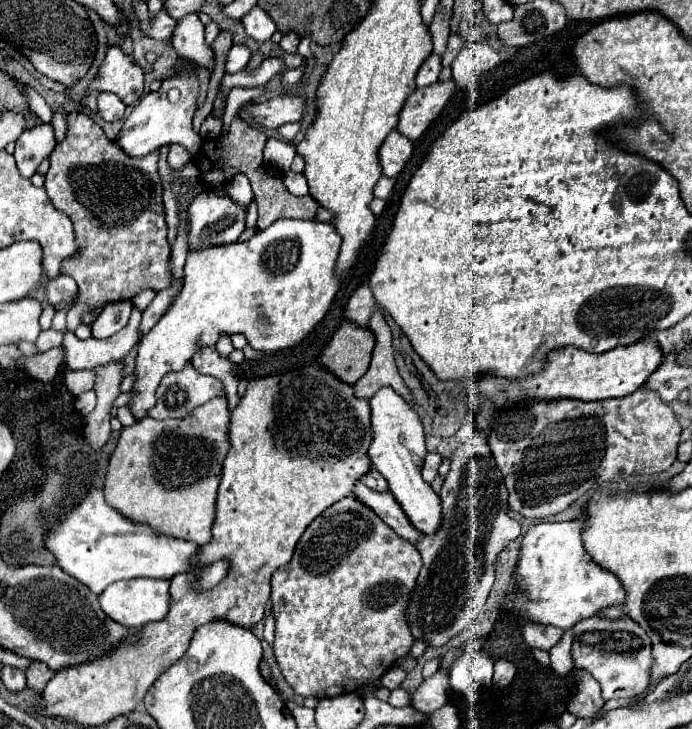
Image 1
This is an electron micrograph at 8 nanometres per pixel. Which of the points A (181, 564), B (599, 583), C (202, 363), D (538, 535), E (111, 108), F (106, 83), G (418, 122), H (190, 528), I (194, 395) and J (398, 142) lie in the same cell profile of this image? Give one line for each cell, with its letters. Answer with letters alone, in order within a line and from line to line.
A
B D
C
E
F
G
H
I
J

